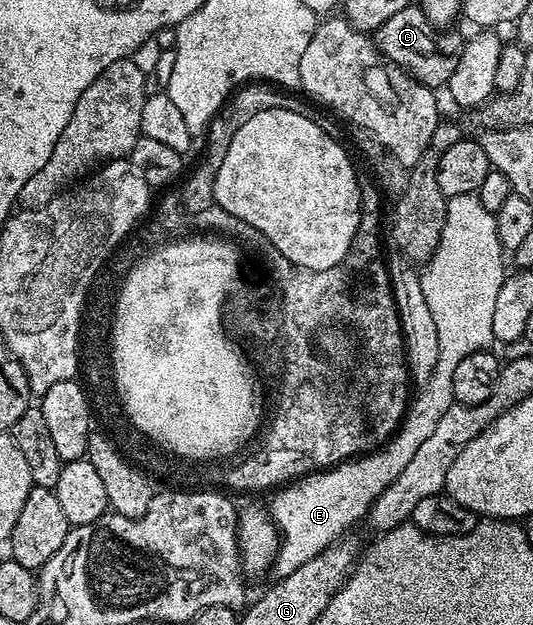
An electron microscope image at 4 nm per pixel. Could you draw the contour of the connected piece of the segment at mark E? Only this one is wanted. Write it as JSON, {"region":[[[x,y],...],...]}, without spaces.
{"region":[[[480,193],[448,199],[447,220],[443,224],[439,244],[420,271],[423,296],[427,296],[431,317],[435,319],[435,333],[439,335],[439,360],[435,364],[435,372],[431,380],[418,389],[421,391],[417,399],[408,403],[405,417],[400,419],[388,442],[329,469],[306,474],[281,486],[273,494],[273,503],[268,503],[267,509],[277,526],[277,533],[281,535],[281,546],[271,567],[274,579],[291,576],[291,572],[307,564],[307,560],[315,560],[319,552],[352,531],[349,529],[368,515],[374,500],[397,479],[403,468],[407,468],[423,440],[435,432],[443,412],[455,404],[452,377],[459,362],[465,356],[488,351],[494,345],[491,320],[499,288],[507,277],[505,258],[507,262],[507,254],[499,238],[496,213],[483,208]]]}

